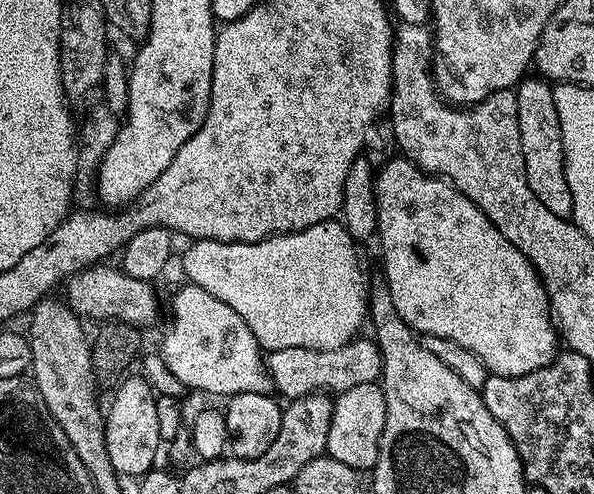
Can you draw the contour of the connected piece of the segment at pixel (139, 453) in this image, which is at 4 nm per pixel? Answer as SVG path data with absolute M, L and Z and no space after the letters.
M133 377L122 380L121 386L105 413L105 442L112 466L120 476L144 476L156 464L156 457L161 447L159 435L159 417L155 393L152 393L148 383Z

